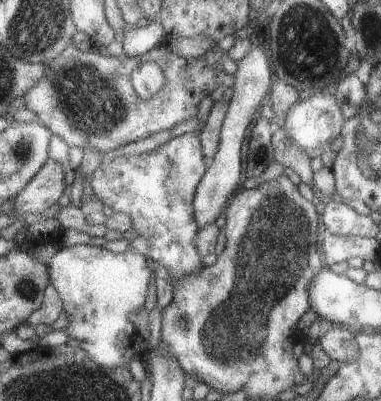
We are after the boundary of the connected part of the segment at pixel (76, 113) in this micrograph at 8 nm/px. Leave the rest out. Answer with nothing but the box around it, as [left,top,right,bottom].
[24,43,236,151]

